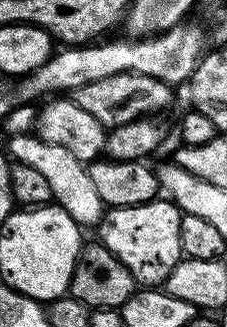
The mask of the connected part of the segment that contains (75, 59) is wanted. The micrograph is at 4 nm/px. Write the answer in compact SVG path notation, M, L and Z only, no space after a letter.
M179 24L153 37L146 39L123 40L124 42L96 42L81 47L65 47L51 55L49 61L31 73L23 82L24 90L17 101L31 103L34 98L52 92L60 94L72 92L86 83L99 82L108 76L133 73L152 76L171 86L189 83L198 60L204 53L202 34L194 26Z

